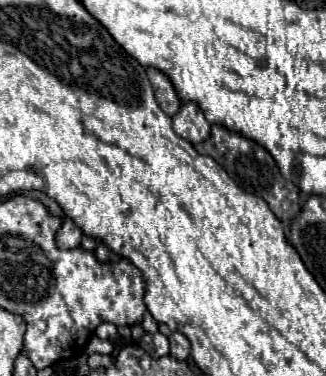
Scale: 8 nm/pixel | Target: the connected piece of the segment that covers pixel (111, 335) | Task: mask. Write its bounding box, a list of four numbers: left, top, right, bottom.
[96,322,118,340]

